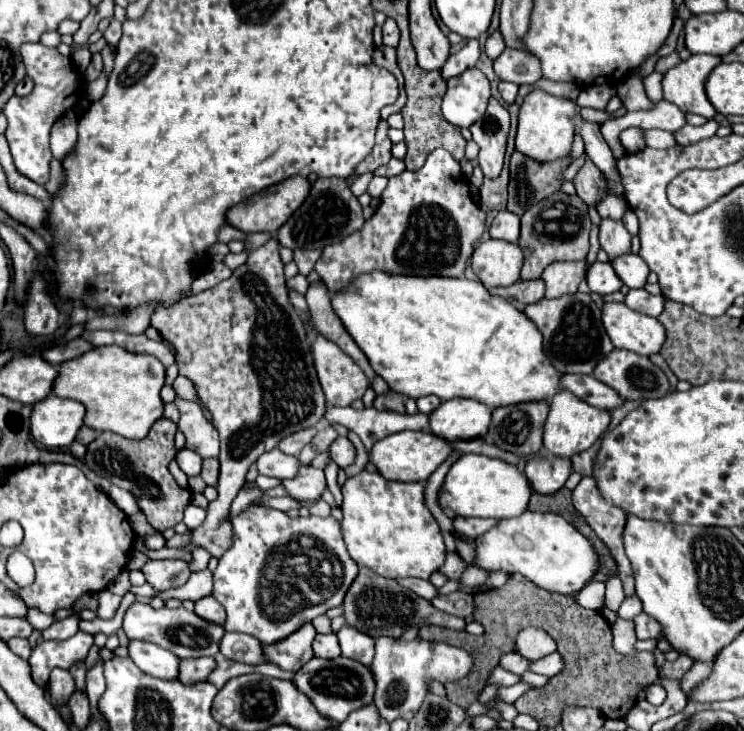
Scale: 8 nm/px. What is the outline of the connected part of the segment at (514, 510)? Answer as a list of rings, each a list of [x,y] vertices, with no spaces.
[[[463,454],[447,472],[439,504],[453,510],[457,516],[477,516],[477,518],[513,518],[527,510],[531,498],[531,486],[527,476],[501,458],[491,458],[485,454]]]

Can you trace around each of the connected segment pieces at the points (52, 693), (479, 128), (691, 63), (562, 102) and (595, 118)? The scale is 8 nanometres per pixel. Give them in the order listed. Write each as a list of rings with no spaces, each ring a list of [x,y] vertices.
[[[55,668],[51,672],[51,678],[49,678],[49,684],[47,684],[47,698],[49,702],[53,702],[53,706],[57,708],[59,702],[69,702],[71,694],[75,692],[75,680],[73,676],[67,672],[67,670],[61,670],[61,668]]]
[[[489,98],[489,108],[471,128],[473,140],[479,146],[479,166],[487,178],[497,178],[503,168],[505,142],[509,132],[509,112],[495,98]]]
[[[693,54],[689,60],[679,62],[663,78],[663,98],[677,104],[683,112],[699,114],[699,116],[705,116],[707,120],[713,118],[717,114],[717,110],[713,108],[713,104],[709,102],[709,98],[705,94],[705,80],[717,64],[721,64],[721,58],[711,56],[711,54]]]
[[[539,88],[529,92],[519,110],[519,128],[515,138],[515,150],[523,152],[527,158],[535,162],[553,162],[557,158],[565,158],[571,152],[575,128],[573,116],[577,114],[577,104],[565,98],[555,98]]]
[[[587,108],[587,110],[579,110],[579,114],[581,114],[581,118],[583,120],[587,120],[587,122],[595,122],[595,124],[603,124],[605,120],[609,120],[609,118],[613,118],[613,114],[607,114],[607,112],[597,112],[597,110],[591,110],[591,108]]]

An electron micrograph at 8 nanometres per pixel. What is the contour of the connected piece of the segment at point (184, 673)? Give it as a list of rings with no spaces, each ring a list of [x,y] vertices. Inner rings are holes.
[[[195,658],[195,660],[181,660],[181,672],[179,680],[183,684],[193,684],[193,682],[207,682],[209,674],[215,670],[217,662],[215,658]]]

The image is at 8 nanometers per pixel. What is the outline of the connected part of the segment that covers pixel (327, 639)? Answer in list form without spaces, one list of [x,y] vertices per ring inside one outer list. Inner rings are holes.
[[[317,634],[315,642],[313,642],[313,652],[315,652],[315,656],[327,658],[327,660],[341,656],[337,636],[335,634]]]

